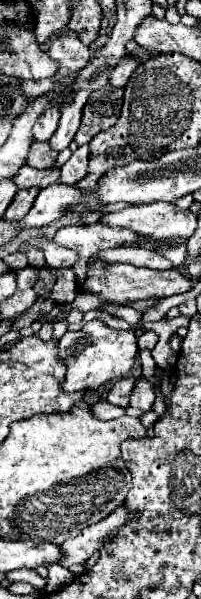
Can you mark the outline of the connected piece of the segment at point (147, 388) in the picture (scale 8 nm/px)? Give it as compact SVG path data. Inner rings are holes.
M140 379L134 385L134 391L130 395L130 407L138 407L138 409L144 409L144 411L150 411L152 405L154 405L154 399L156 399L156 393L154 393L152 383L148 379Z

